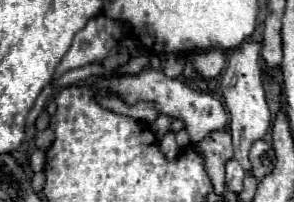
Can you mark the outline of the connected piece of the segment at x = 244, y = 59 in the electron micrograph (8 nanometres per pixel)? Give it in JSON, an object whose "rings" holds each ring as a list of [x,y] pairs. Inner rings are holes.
{"rings":[[[246,41],[238,49],[234,49],[228,59],[228,67],[222,77],[222,83],[220,83],[226,109],[230,111],[230,133],[232,133],[232,141],[234,141],[234,153],[236,153],[234,159],[240,161],[240,165],[248,173],[252,171],[250,161],[248,161],[248,151],[258,139],[262,139],[266,135],[266,131],[270,127],[270,109],[264,99],[262,69],[258,63],[260,49],[262,49],[262,43],[258,43],[258,41]]]}

